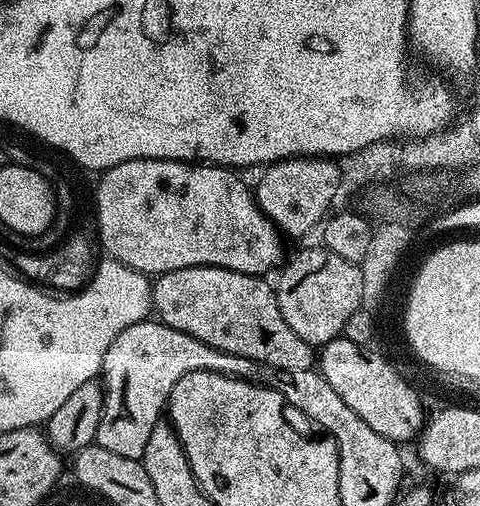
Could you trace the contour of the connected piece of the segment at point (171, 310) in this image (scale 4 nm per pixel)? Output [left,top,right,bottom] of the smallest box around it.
[152,268,315,372]

